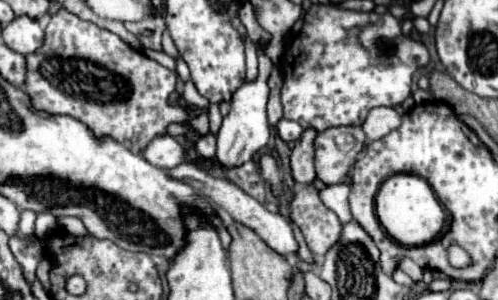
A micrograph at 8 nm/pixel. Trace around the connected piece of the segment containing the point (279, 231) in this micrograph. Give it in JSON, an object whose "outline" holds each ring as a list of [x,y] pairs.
{"outline":[[[181,163],[173,169],[167,171],[167,175],[171,179],[177,179],[177,181],[183,181],[187,185],[191,185],[193,189],[197,189],[201,195],[205,195],[207,199],[211,199],[211,203],[223,211],[227,211],[237,223],[253,229],[273,251],[277,251],[279,255],[283,257],[293,257],[297,253],[297,241],[293,237],[293,229],[291,225],[277,213],[271,213],[267,207],[263,207],[263,203],[255,201],[251,195],[247,195],[245,191],[241,191],[235,183],[227,181],[227,179],[219,179],[219,177],[211,177],[207,175],[203,169],[199,169],[197,165],[193,163]]]}

